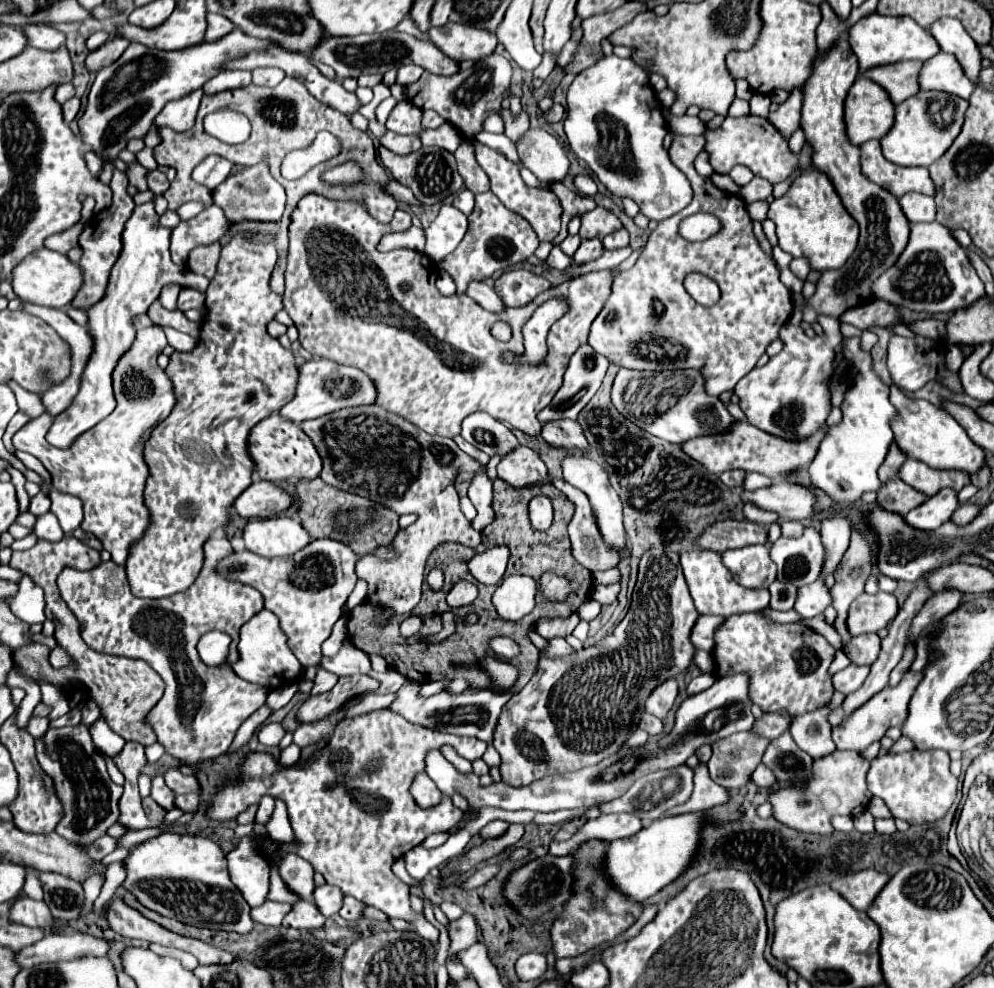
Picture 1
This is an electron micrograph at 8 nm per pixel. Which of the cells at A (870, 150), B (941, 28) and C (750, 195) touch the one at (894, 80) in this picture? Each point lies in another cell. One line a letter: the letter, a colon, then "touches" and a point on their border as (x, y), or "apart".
A: apart
B: apart
C: apart

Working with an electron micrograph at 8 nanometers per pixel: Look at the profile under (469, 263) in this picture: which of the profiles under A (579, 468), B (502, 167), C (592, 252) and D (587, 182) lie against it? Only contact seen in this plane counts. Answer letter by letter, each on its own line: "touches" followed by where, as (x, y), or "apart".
A: apart
B: touches (516, 212)
C: apart
D: apart

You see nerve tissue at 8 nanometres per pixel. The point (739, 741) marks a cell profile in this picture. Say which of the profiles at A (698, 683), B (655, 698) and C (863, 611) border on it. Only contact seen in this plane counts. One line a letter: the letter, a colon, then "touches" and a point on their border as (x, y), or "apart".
A: apart
B: apart
C: apart

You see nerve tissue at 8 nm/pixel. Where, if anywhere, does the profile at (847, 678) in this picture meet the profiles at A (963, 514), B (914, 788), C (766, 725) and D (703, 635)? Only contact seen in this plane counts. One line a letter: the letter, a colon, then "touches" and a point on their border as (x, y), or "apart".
A: apart
B: apart
C: apart
D: apart

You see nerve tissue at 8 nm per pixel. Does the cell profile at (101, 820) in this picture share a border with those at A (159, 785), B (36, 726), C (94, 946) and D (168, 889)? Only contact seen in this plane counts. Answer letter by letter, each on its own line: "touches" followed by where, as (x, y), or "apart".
A: apart
B: touches (44, 735)
C: apart
D: apart

